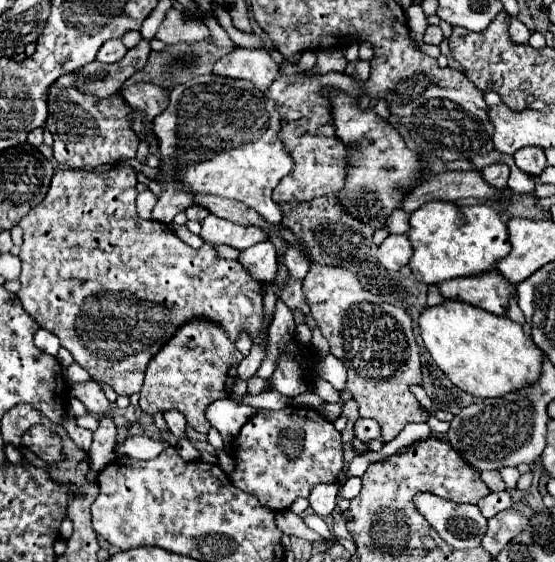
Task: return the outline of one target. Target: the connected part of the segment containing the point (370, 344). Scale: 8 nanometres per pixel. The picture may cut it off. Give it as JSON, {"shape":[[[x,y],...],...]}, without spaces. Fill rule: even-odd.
{"shape":[[[312,264],[302,280],[302,288],[312,318],[328,340],[332,354],[348,370],[346,388],[354,394],[360,416],[378,422],[382,442],[394,440],[410,422],[426,422],[430,412],[422,410],[410,392],[410,384],[422,382],[422,364],[408,312],[374,300],[374,294],[370,294],[350,270],[336,266]]]}

